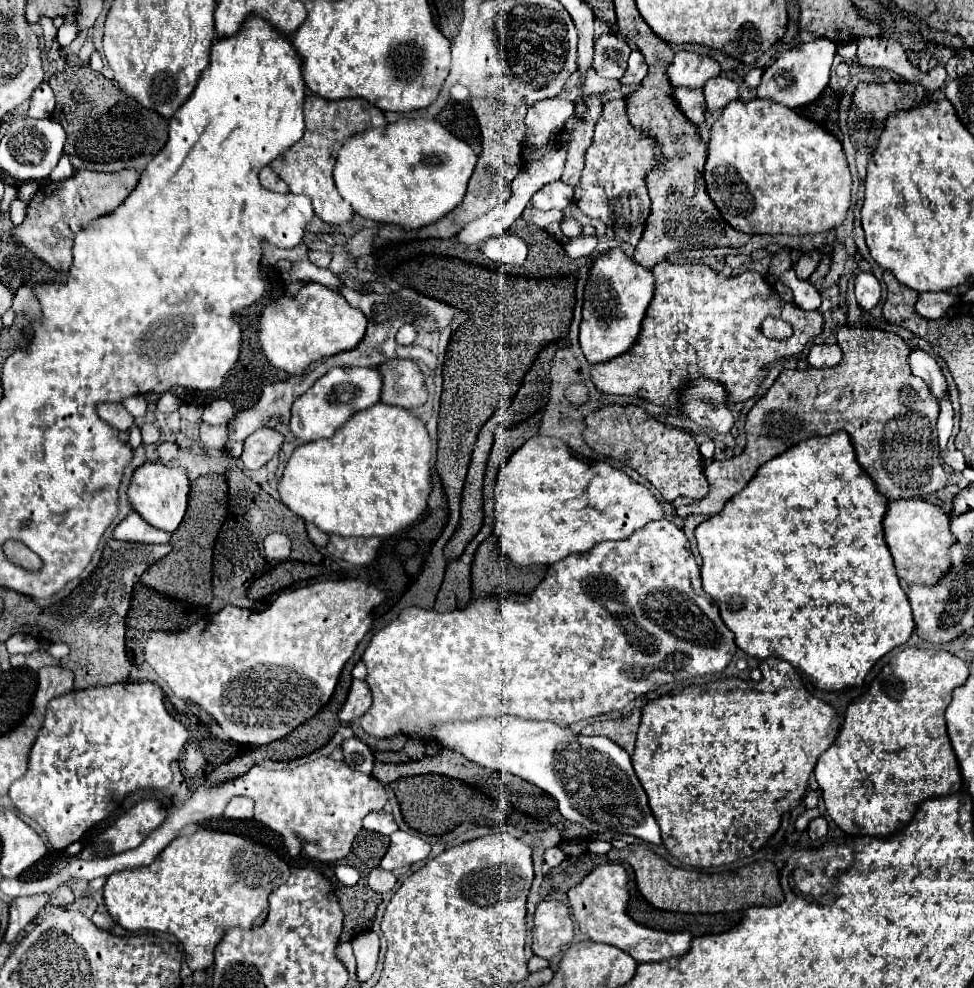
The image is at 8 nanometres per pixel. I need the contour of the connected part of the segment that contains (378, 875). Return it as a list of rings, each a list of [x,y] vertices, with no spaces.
[[[381,867],[373,869],[369,873],[369,885],[377,891],[377,893],[389,893],[393,887],[395,887],[395,875],[389,873],[389,871],[383,871]]]

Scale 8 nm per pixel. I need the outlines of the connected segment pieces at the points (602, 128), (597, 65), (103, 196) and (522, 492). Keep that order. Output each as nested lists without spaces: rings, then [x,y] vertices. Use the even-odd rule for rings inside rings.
[[[611,99],[603,105],[603,115],[595,125],[593,143],[585,153],[585,169],[581,173],[581,183],[575,187],[573,201],[587,217],[599,219],[611,227],[621,241],[637,245],[651,207],[645,173],[657,165],[657,147],[629,123],[625,99]]]
[[[605,33],[595,39],[591,69],[605,79],[621,79],[627,67],[627,57],[631,53],[627,41],[619,35]]]
[[[125,169],[117,173],[75,171],[73,177],[61,183],[51,181],[39,187],[35,197],[29,201],[27,217],[19,227],[15,227],[13,237],[27,249],[31,249],[47,265],[51,265],[55,271],[69,271],[75,233],[93,219],[115,211],[129,197],[133,187],[137,187],[139,175],[141,173],[137,169]]]
[[[531,437],[501,467],[495,485],[495,535],[517,565],[551,565],[573,553],[587,553],[601,541],[627,539],[649,521],[663,517],[661,503],[651,491],[633,481],[623,471],[603,461],[583,461],[561,439]]]

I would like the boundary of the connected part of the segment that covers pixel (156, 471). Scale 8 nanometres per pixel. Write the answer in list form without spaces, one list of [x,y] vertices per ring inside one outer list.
[[[143,463],[135,469],[127,497],[133,511],[137,511],[149,525],[161,531],[175,531],[185,515],[187,509],[187,493],[189,493],[189,479],[181,467],[169,467],[163,463]]]

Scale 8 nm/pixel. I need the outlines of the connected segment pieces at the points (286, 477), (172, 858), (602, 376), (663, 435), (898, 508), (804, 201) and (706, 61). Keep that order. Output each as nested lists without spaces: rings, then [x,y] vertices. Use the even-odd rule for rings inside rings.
[[[379,401],[373,407],[367,407],[365,411],[359,411],[357,415],[349,417],[349,423],[345,423],[345,427],[339,427],[331,439],[305,443],[305,445],[299,445],[293,451],[293,455],[289,457],[289,461],[285,465],[281,483],[279,483],[281,485],[279,487],[281,501],[295,515],[299,515],[303,521],[309,521],[309,523],[317,525],[323,533],[329,533],[329,535],[335,533],[335,535],[343,535],[343,537],[391,537],[397,531],[401,531],[405,527],[409,527],[411,523],[415,523],[427,507],[427,499],[429,499],[429,493],[431,493],[431,463],[429,463],[431,461],[431,447],[433,447],[433,443],[431,443],[431,437],[427,433],[427,427],[417,415],[413,415],[409,409],[401,409],[401,407],[395,407],[395,405],[385,405],[385,403]]]
[[[201,827],[193,835],[173,839],[151,865],[125,869],[109,875],[103,891],[109,915],[125,929],[157,929],[173,933],[185,947],[191,971],[207,969],[213,963],[213,951],[229,927],[255,927],[269,909],[269,893],[289,877],[289,865],[269,847],[251,838],[221,833]]]
[[[669,261],[657,263],[657,267],[653,267],[651,271],[657,279],[655,297],[647,309],[647,315],[643,319],[643,327],[635,345],[623,355],[591,367],[591,381],[601,393],[637,395],[655,405],[677,407],[677,395],[675,395],[677,387],[681,387],[687,379],[709,377],[725,385],[729,393],[729,403],[745,401],[751,395],[755,395],[759,383],[767,375],[763,367],[769,361],[775,361],[787,355],[799,355],[805,349],[807,341],[823,331],[825,321],[819,311],[803,311],[795,303],[783,301],[775,291],[775,287],[769,285],[765,277],[755,271],[745,271],[735,277],[725,277],[721,273],[715,273],[707,265],[699,265],[699,263],[677,265]],[[769,315],[781,317],[783,321],[791,321],[795,335],[783,341],[765,339],[765,335],[761,333],[761,321]]]
[[[607,405],[585,417],[587,429],[583,431],[585,443],[601,455],[621,461],[633,467],[663,495],[665,501],[675,501],[679,495],[689,499],[701,499],[707,495],[709,485],[701,471],[703,457],[697,449],[695,439],[679,429],[667,427],[649,417],[637,405]]]
[[[897,499],[889,501],[885,519],[885,541],[895,559],[897,577],[907,585],[933,585],[939,583],[953,565],[949,559],[949,547],[957,543],[949,531],[949,517],[939,507],[925,499]]]
[[[753,99],[731,101],[713,123],[705,183],[723,219],[747,235],[815,235],[843,223],[851,201],[851,173],[843,145],[793,109]]]
[[[679,51],[667,69],[671,85],[689,89],[703,87],[709,79],[719,77],[719,73],[721,65],[713,57],[689,51]]]

